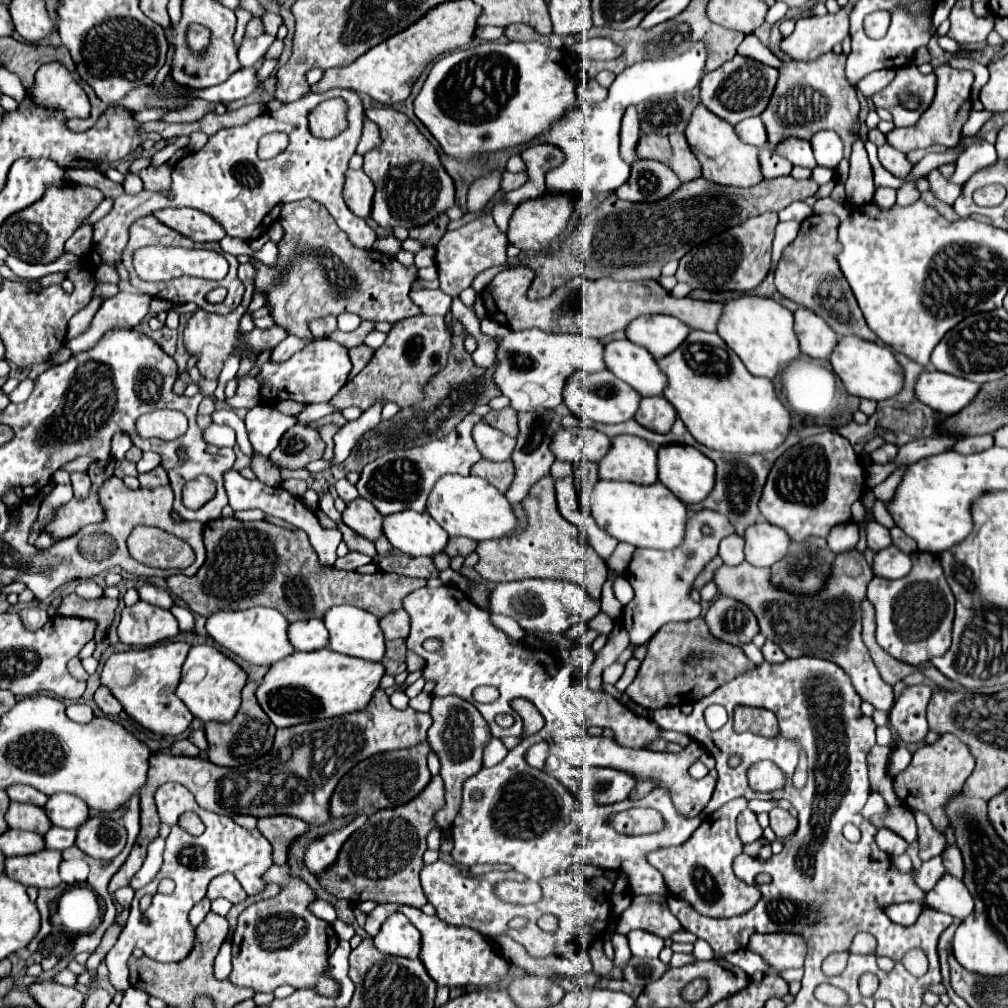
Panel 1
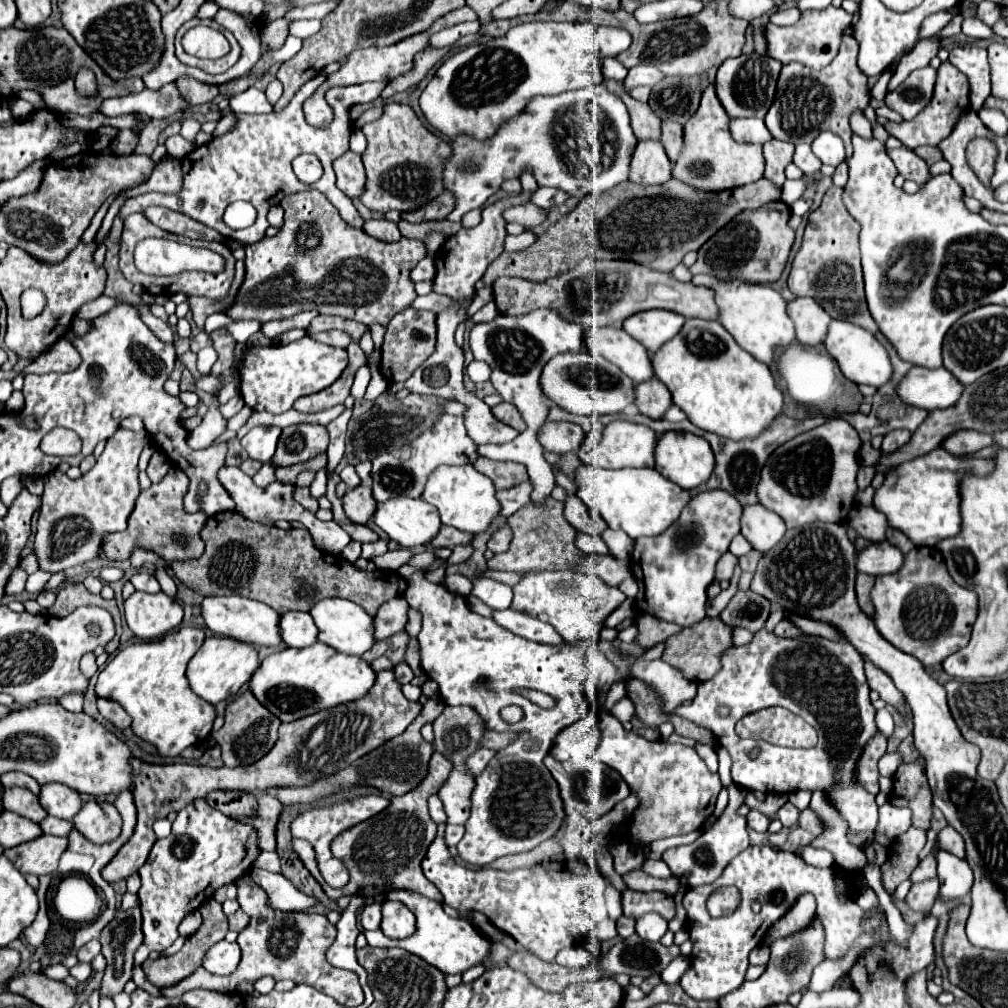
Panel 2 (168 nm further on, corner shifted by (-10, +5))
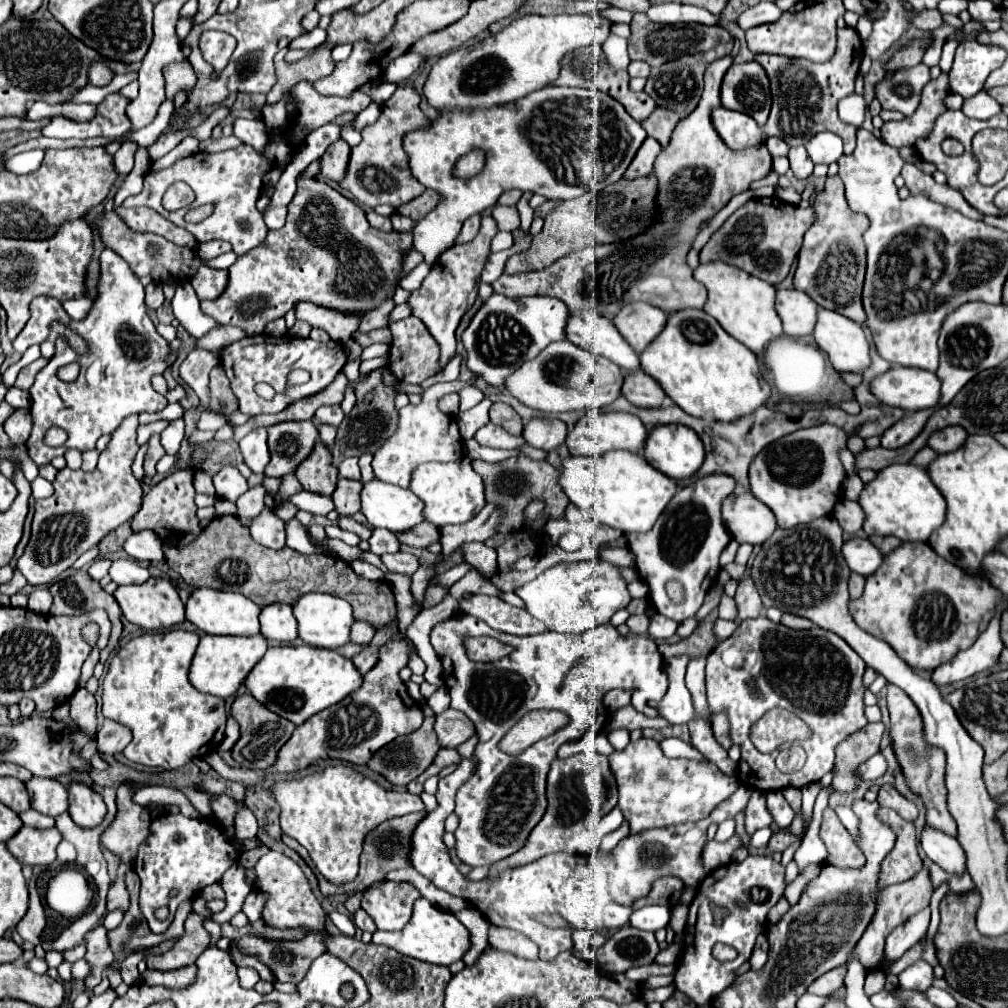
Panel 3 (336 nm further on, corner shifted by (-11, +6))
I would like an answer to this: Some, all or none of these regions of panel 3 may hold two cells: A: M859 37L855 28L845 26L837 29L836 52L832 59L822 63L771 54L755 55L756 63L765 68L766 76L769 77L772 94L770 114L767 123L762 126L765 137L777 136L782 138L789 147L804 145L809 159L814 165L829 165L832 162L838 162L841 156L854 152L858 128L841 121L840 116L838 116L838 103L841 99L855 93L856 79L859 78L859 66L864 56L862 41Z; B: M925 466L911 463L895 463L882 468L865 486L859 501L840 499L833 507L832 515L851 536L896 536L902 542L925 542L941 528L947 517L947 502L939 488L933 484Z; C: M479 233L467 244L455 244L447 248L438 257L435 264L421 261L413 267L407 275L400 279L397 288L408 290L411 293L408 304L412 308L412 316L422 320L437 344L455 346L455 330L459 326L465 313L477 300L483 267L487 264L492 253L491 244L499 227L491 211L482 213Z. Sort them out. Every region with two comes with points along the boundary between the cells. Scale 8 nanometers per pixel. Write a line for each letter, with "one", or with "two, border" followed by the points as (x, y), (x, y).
A: two, border (804, 145), (818, 131), (828, 130), (836, 133), (841, 138), (844, 154)
B: two, border (859, 501), (858, 504), (865, 514), (862, 525), (863, 533)
C: two, border (432, 265), (421, 281), (420, 286), (411, 293)

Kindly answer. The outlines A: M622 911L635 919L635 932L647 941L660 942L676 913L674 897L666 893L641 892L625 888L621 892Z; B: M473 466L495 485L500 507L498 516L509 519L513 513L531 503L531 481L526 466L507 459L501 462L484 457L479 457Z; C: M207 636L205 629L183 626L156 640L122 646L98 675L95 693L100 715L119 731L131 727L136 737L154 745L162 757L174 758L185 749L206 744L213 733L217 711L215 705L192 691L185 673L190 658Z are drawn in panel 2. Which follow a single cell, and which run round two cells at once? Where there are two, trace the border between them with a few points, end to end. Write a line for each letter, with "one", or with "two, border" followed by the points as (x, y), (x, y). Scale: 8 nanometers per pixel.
A: two, border (635, 920), (646, 912), (655, 911), (668, 921)
B: two, border (528, 480), (510, 488), (497, 490)
C: two, border (98, 698), (103, 697), (114, 700), (130, 717), (131, 726)

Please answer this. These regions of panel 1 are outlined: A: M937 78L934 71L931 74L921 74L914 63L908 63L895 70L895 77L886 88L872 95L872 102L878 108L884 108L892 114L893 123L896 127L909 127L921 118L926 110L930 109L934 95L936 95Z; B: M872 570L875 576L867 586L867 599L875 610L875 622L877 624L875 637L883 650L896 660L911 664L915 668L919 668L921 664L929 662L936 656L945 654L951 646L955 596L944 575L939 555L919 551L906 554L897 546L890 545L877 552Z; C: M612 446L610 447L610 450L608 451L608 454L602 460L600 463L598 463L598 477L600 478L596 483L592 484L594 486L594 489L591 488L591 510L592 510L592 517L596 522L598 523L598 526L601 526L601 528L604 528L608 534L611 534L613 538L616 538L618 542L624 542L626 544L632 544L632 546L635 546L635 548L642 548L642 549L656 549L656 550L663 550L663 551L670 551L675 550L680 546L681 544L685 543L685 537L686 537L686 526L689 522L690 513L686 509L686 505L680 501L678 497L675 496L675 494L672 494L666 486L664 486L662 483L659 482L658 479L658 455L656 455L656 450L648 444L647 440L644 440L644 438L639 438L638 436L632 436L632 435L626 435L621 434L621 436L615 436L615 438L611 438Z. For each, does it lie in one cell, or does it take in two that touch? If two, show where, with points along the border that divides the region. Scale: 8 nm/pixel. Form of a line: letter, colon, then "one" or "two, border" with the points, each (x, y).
A: one
B: two, border (911, 554), (911, 568), (901, 578), (889, 579), (875, 575)
C: two, border (599, 479), (624, 480), (644, 485), (650, 485), (658, 481)

